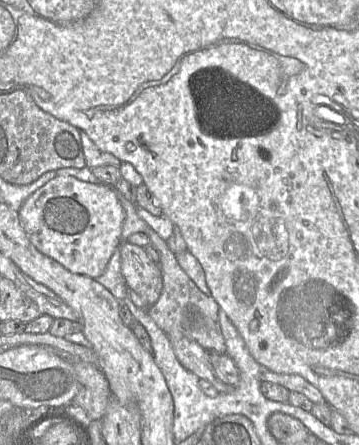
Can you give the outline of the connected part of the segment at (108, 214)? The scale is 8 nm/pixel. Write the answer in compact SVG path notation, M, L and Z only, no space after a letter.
M57 175L22 204L18 210L20 223L38 251L72 273L96 279L121 243L125 212L114 188Z

